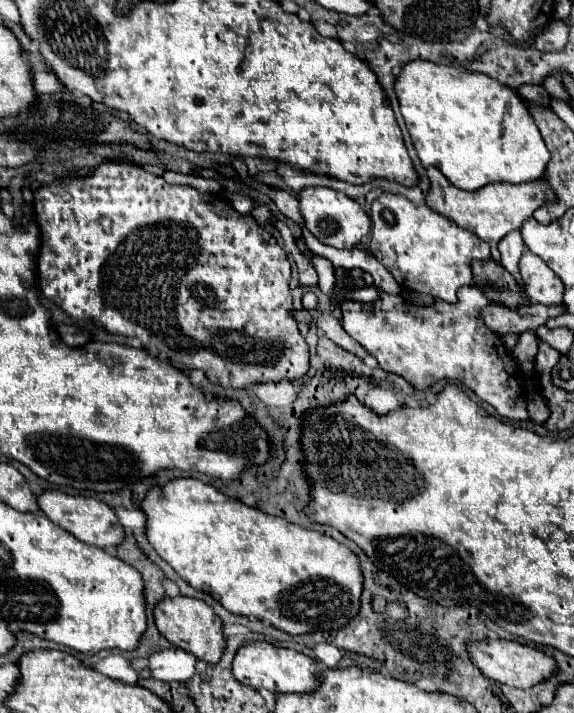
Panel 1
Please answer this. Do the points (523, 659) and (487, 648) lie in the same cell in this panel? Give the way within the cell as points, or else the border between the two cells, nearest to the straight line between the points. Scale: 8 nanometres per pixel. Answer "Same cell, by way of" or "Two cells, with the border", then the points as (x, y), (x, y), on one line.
Same cell, by way of (505, 658)

